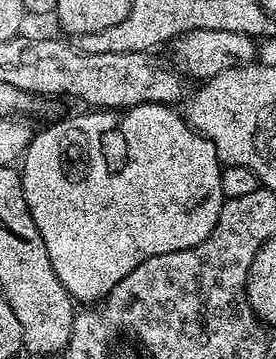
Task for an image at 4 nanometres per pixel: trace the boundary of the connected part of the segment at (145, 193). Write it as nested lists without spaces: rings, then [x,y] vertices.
[[[136,105],[132,109],[123,110],[119,116],[112,111],[86,112],[88,113],[80,113],[77,117],[68,117],[65,121],[56,121],[53,125],[46,126],[41,133],[39,130],[28,144],[22,158],[22,168],[19,170],[25,201],[29,205],[37,231],[41,233],[47,257],[53,264],[54,273],[62,287],[76,303],[99,302],[119,281],[126,279],[126,275],[130,275],[130,271],[134,271],[138,263],[146,263],[146,259],[154,255],[166,255],[170,251],[182,251],[186,247],[202,243],[202,239],[206,239],[206,235],[214,231],[214,223],[218,223],[220,208],[226,199],[222,195],[220,178],[222,162],[214,151],[214,143],[207,141],[201,133],[195,133],[175,108],[167,105]]]

